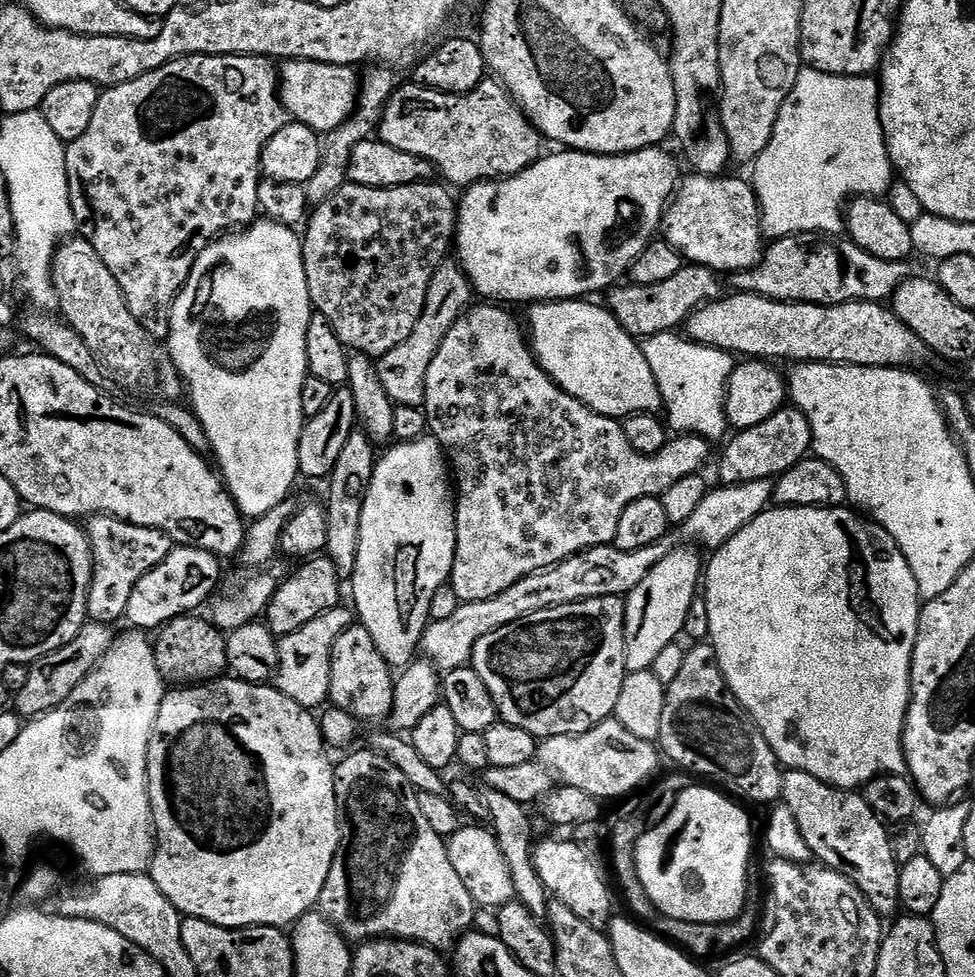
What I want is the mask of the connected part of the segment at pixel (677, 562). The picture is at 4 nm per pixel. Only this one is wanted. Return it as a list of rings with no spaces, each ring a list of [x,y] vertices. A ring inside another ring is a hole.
[[[678,546],[658,566],[638,582],[633,592],[624,600],[624,641],[628,672],[647,672],[653,667],[656,657],[666,646],[681,639],[690,602],[698,594],[702,584],[701,553],[692,546]]]

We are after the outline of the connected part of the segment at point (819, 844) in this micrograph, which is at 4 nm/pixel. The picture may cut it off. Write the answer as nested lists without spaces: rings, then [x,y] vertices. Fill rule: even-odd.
[[[788,770],[784,773],[782,803],[790,810],[794,822],[798,822],[798,830],[802,838],[806,840],[809,850],[819,863],[838,870],[844,876],[849,876],[860,887],[866,899],[872,903],[873,910],[879,912],[881,917],[897,915],[901,907],[898,890],[900,863],[894,858],[894,850],[890,850],[888,824],[881,820],[878,814],[874,814],[874,810],[870,810],[870,806],[859,791],[835,788],[832,784],[814,778],[814,774]]]

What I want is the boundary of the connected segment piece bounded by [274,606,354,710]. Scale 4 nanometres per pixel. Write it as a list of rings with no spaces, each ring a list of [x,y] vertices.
[[[347,607],[331,608],[326,614],[314,618],[314,622],[306,622],[302,630],[294,630],[294,634],[279,641],[280,669],[274,677],[275,687],[303,708],[316,710],[319,704],[329,703],[334,642],[338,642],[340,635],[354,624],[353,609]]]

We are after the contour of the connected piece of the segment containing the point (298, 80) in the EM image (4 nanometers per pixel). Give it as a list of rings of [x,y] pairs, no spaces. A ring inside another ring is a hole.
[[[289,60],[283,65],[280,76],[280,98],[284,102],[289,117],[295,123],[310,126],[314,131],[327,134],[342,126],[356,111],[356,101],[360,99],[362,80],[356,77],[357,69],[346,64],[323,64],[313,60]]]

